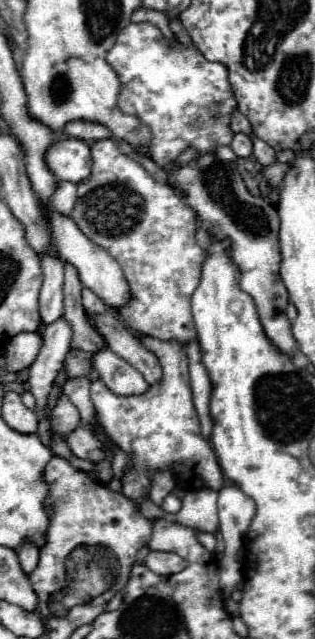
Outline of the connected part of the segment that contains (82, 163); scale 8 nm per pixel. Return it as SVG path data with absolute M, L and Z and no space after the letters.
M58 138L58 142L46 150L44 162L58 180L70 180L78 184L90 174L92 168L90 146L84 140Z

